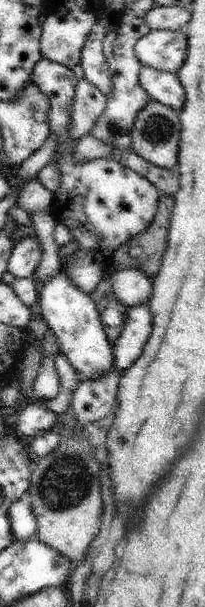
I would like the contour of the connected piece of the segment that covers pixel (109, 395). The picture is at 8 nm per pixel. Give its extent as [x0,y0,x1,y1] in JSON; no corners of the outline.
[71,368,120,427]

